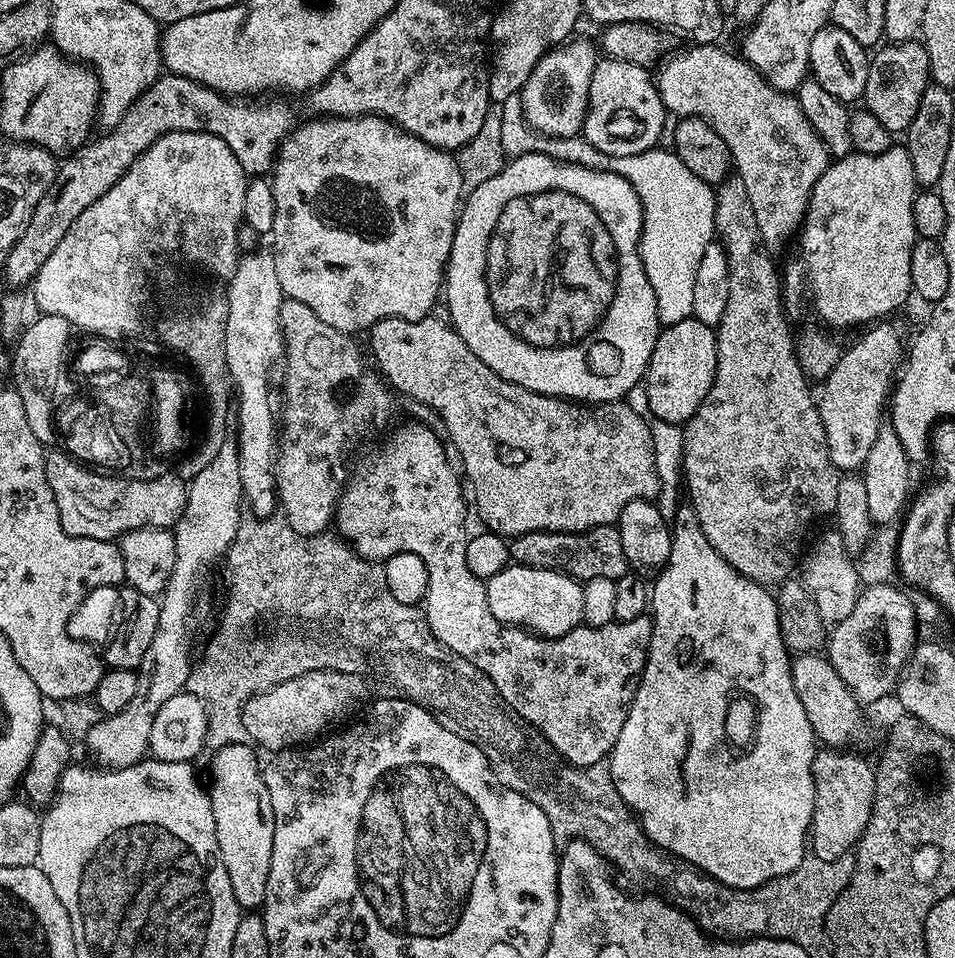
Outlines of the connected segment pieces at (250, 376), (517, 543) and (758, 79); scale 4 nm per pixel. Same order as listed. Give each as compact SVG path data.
M268 250L241 255L227 284L226 366L234 389L234 424L240 427L234 439L240 448L243 499L247 507L248 504L252 507L249 509L254 516L268 518L278 508L274 471L278 455L278 412L272 409L272 371L285 358L280 308L286 297L282 282L278 282L275 255Z
M610 524L590 528L587 532L527 532L509 543L508 555L517 564L531 568L552 568L581 582L594 578L616 581L630 572L626 554L622 554L620 531Z
M698 44L688 46L685 52L677 51L669 55L659 65L654 79L656 89L665 97L669 105L676 108L688 108L691 115L701 116L726 142L732 155L735 175L742 178L746 186L746 194L750 194L750 206L754 206L754 218L758 218L758 230L765 244L775 246L783 240L793 239L799 233L808 209L808 199L812 187L822 178L827 170L830 157L822 138L810 126L806 114L802 114L802 106L795 95L780 92L757 68L747 60L732 52L723 52L716 44Z

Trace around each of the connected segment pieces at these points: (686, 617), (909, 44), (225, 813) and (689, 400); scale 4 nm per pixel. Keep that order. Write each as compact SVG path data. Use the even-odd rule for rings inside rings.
M680 506L676 510L676 519L674 521L675 528L672 534L672 549L670 550L670 558L668 563L660 569L655 577L656 585L653 583L650 588L650 615L652 618L652 637L650 638L650 646L648 647L648 657L646 658L646 666L640 675L640 685L634 694L631 704L628 705L628 717L622 726L622 734L618 734L618 742L614 742L610 753L610 759L607 761L606 767L612 774L612 781L617 787L618 794L622 796L629 808L638 817L638 821L643 828L645 835L649 837L657 848L663 849L665 852L682 859L687 864L694 865L699 868L707 876L714 877L718 882L722 882L731 888L757 888L762 886L767 880L773 880L779 876L785 876L793 872L806 855L806 841L808 840L808 830L812 827L812 815L814 814L814 778L812 777L812 763L818 751L818 741L814 730L810 726L810 718L806 718L806 710L802 706L802 702L798 699L798 690L794 690L794 682L792 681L792 660L788 647L782 642L780 637L780 627L778 626L778 616L776 610L776 597L765 585L755 584L750 578L746 578L742 574L738 574L738 570L734 570L734 566L730 566L725 562L714 550L714 546L710 546L710 542L706 542L706 534L702 534L698 518L694 514L691 506Z
M911 39L885 43L875 55L868 62L863 107L874 114L888 132L907 133L910 122L914 122L914 114L918 114L918 102L930 83L927 50L922 43Z
M241 743L226 745L226 747L216 750L212 756L214 758L212 760L212 788L210 784L210 795L212 798L212 809L214 810L214 830L218 838L218 850L222 858L222 866L226 866L226 874L230 874L230 886L234 890L234 898L238 902L238 906L241 910L260 910L264 907L264 899L266 898L266 878L270 878L270 854L274 850L274 830L276 829L274 806L270 806L270 790L266 790L262 764L261 761L256 761L255 754L257 755L247 743Z
M692 317L663 327L645 372L644 387L650 414L668 424L687 423L709 393L716 370L717 340L711 325Z

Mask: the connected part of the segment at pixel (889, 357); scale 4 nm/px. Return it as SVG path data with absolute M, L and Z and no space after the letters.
M876 322L861 331L861 336L841 351L830 374L823 377L820 392L818 388L818 407L830 462L844 474L863 469L870 446L874 446L874 438L878 438L898 369L906 356L906 342L904 344L899 326L888 323L892 322Z

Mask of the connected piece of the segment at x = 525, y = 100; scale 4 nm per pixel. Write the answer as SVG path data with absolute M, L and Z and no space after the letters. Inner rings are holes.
M569 39L547 52L538 62L538 66L534 66L526 86L519 94L528 125L552 138L581 135L586 118L590 78L598 59L598 48L593 41L592 45L588 40L576 39Z

